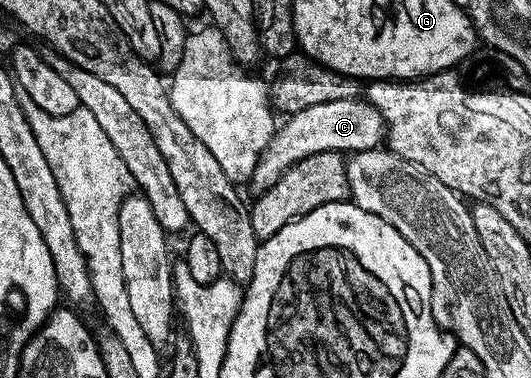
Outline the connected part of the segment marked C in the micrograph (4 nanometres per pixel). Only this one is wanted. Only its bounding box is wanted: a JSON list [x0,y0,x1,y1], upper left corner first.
[250,99,385,193]

